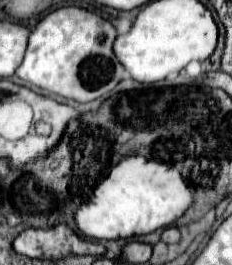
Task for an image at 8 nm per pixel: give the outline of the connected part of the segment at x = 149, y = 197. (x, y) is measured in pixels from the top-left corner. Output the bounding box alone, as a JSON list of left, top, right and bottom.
[75,156,191,241]

